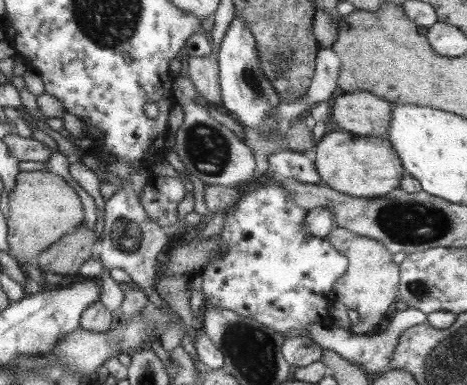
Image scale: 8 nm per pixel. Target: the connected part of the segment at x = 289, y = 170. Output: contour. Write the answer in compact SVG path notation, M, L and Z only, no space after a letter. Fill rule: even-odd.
M281 147L267 156L269 172L278 179L290 178L304 184L320 184L314 161L296 151Z

